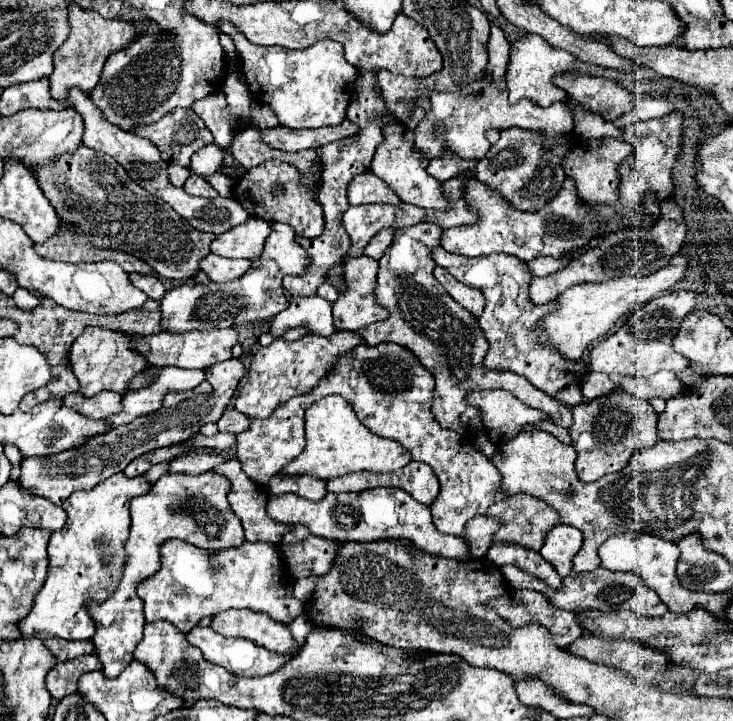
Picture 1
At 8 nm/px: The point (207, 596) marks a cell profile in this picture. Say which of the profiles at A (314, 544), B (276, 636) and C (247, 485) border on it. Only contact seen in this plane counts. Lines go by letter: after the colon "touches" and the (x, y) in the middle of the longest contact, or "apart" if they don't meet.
A: touches (284, 563)
B: touches (253, 611)
C: touches (262, 541)

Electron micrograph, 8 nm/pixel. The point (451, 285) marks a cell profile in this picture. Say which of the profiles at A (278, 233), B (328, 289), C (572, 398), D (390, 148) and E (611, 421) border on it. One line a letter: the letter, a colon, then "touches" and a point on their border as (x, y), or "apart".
A: apart
B: apart
C: apart
D: apart
E: apart

